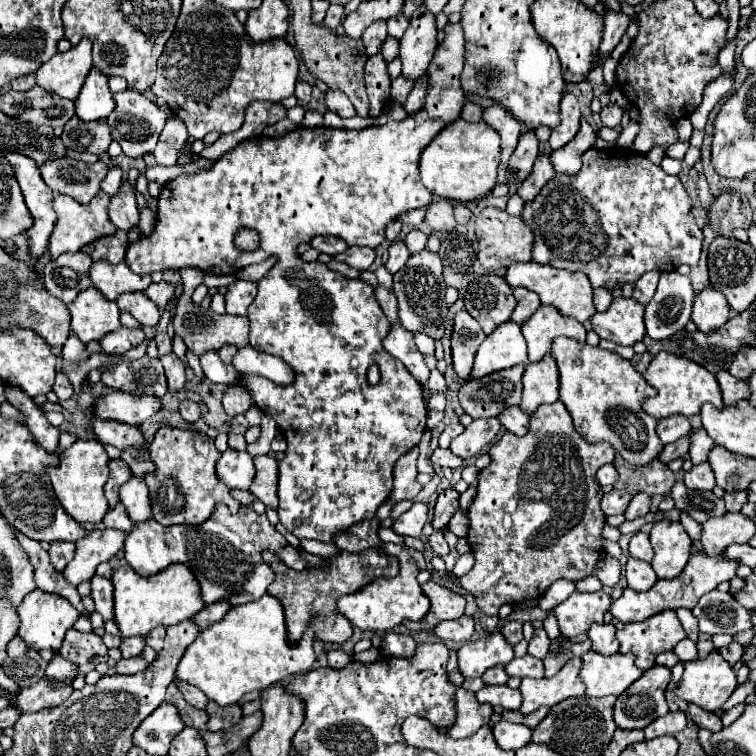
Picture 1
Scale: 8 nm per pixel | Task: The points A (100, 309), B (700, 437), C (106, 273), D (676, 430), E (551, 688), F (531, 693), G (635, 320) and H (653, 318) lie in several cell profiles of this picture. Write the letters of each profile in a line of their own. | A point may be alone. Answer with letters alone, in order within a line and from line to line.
A
B
C
D
E F
G
H

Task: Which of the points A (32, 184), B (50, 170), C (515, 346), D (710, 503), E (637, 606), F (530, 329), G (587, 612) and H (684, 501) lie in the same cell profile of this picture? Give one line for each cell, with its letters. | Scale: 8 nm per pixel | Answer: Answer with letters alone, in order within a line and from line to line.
A
B
C
D H
E
F
G

